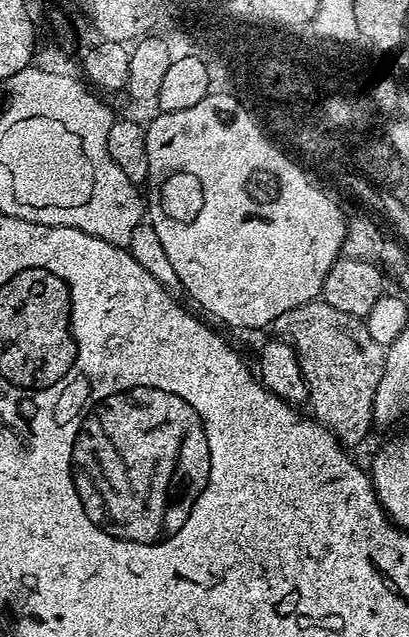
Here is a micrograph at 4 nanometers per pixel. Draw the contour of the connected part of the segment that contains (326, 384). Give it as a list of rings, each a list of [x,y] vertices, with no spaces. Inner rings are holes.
[[[321,297],[288,313],[280,313],[272,331],[275,336],[293,343],[298,353],[313,418],[323,423],[347,448],[354,449],[357,443],[364,442],[370,427],[375,426],[374,398],[376,385],[384,377],[386,347],[368,333],[359,316],[335,309]]]

